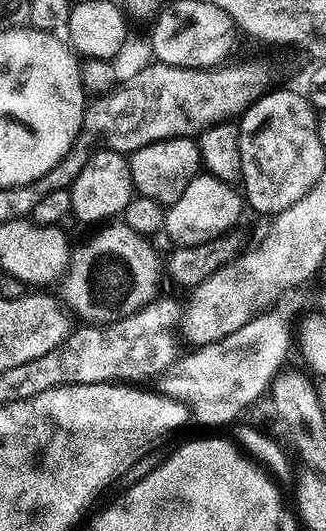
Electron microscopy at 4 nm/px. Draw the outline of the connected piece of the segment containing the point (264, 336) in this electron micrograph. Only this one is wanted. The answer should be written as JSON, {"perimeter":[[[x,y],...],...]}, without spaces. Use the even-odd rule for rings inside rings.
{"perimeter":[[[266,310],[258,312],[252,320],[248,320],[235,334],[227,334],[222,340],[214,344],[204,344],[189,353],[182,355],[172,367],[156,377],[156,391],[162,392],[164,396],[170,396],[186,404],[191,410],[194,421],[201,424],[210,424],[210,429],[217,430],[220,424],[226,426],[240,421],[241,416],[261,395],[270,391],[271,385],[282,371],[281,366],[289,356],[289,347],[295,344],[295,328],[289,325],[289,316],[285,312],[273,312],[277,310]]]}

